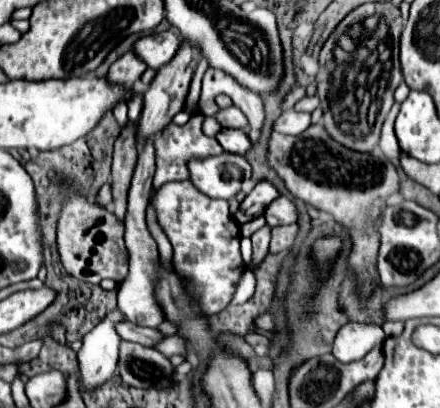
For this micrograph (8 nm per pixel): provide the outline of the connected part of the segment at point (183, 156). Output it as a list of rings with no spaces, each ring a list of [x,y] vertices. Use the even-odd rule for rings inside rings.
[[[193,114],[189,118],[187,124],[177,126],[177,124],[169,124],[161,136],[155,136],[155,150],[157,150],[157,172],[153,178],[153,188],[157,190],[161,184],[171,182],[171,180],[189,180],[189,172],[187,172],[187,160],[191,158],[205,158],[205,156],[215,156],[221,154],[223,148],[215,138],[209,138],[203,134],[201,130],[203,124],[203,114]]]

